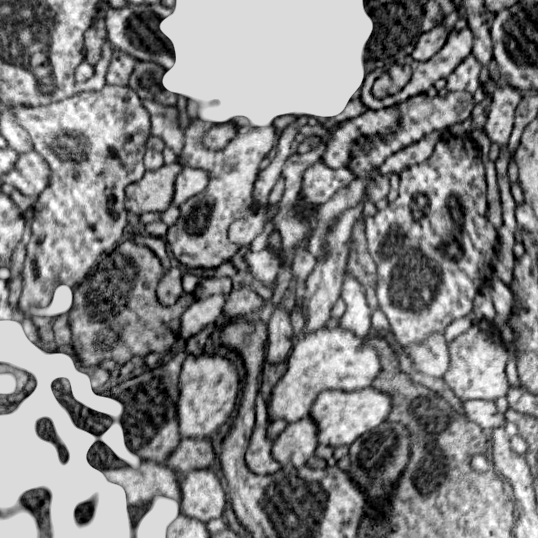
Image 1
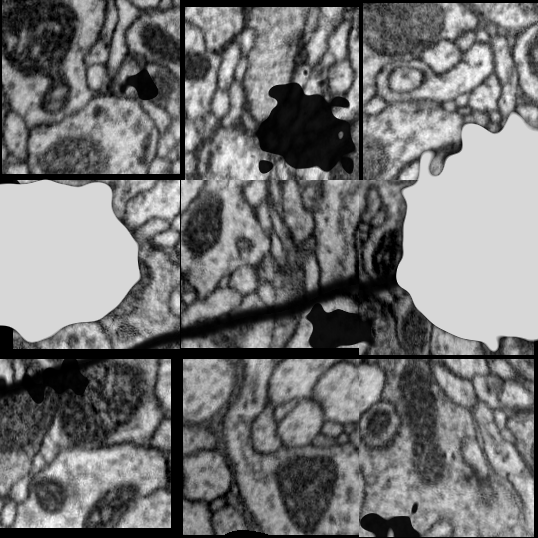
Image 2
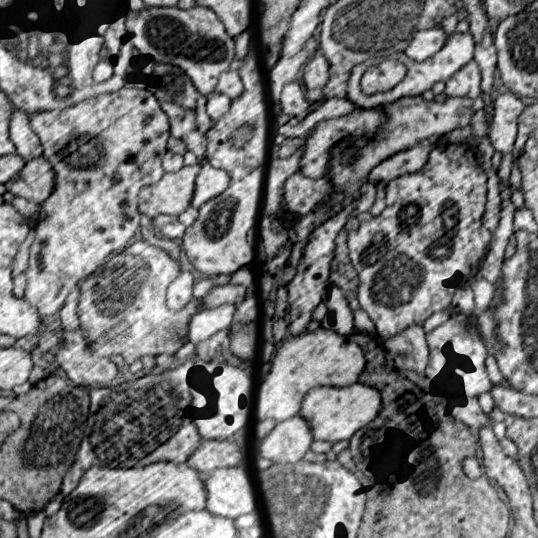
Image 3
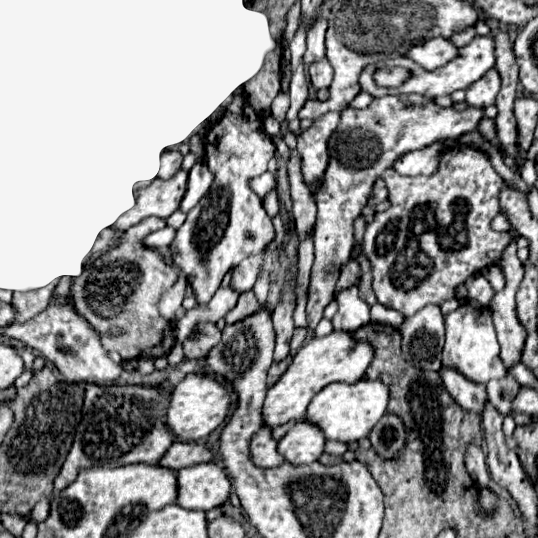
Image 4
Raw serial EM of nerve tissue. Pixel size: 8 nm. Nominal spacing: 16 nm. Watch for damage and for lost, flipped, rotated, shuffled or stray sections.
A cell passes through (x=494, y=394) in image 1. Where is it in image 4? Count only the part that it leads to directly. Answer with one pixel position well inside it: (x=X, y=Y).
(x=472, y=345)

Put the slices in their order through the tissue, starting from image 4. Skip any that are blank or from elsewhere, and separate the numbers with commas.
4, 2, 3, 1

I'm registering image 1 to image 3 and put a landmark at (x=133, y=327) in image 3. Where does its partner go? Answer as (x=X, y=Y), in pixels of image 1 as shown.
(x=126, y=329)

